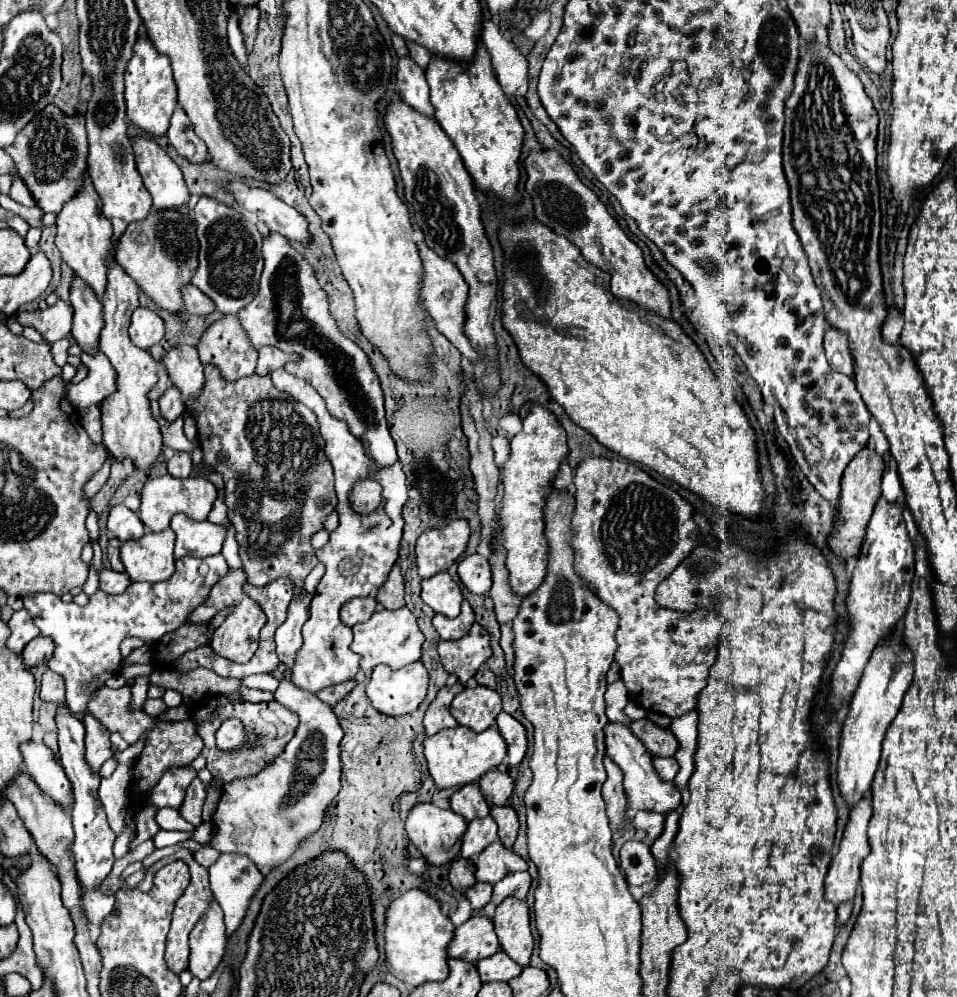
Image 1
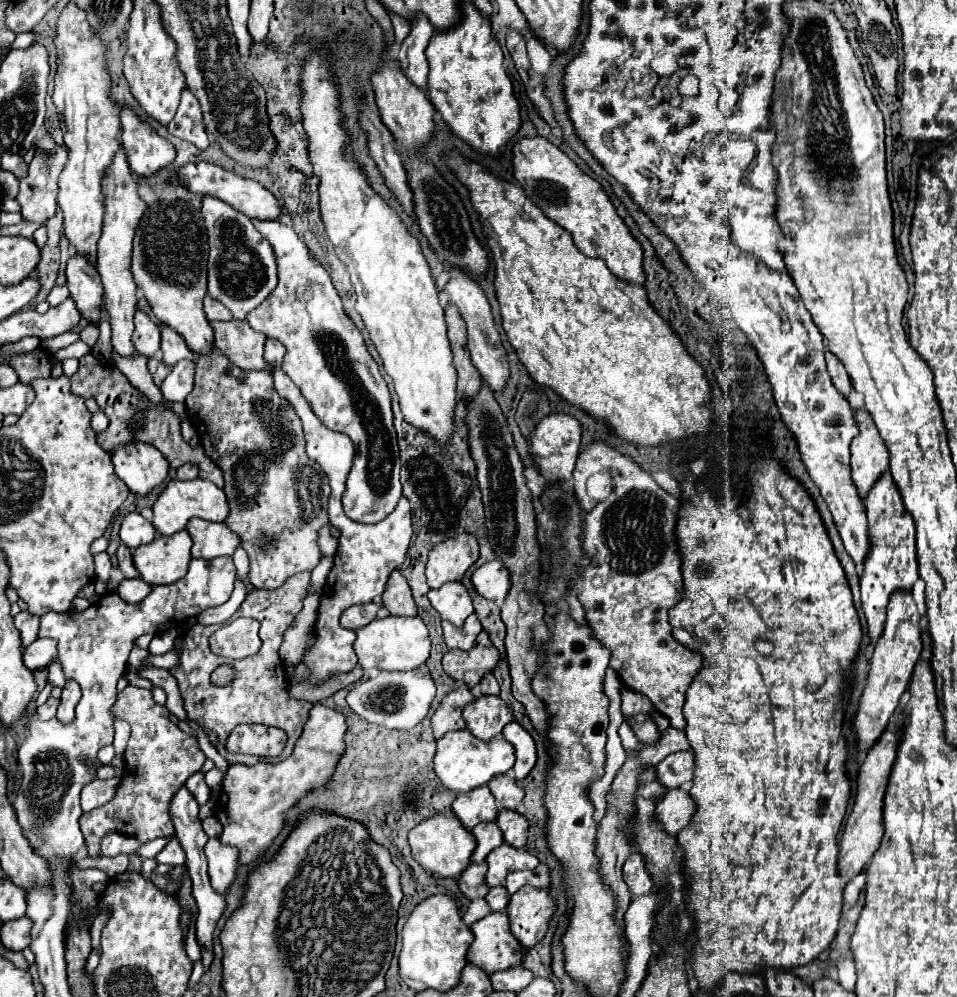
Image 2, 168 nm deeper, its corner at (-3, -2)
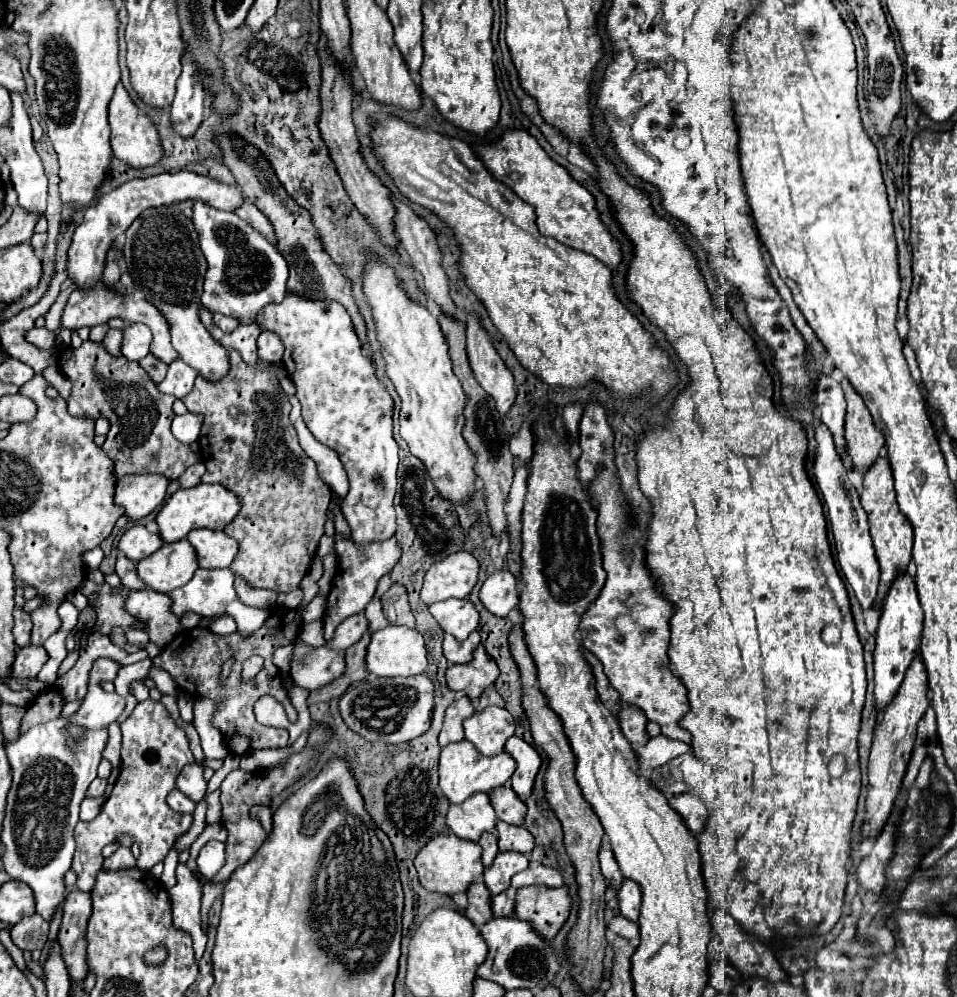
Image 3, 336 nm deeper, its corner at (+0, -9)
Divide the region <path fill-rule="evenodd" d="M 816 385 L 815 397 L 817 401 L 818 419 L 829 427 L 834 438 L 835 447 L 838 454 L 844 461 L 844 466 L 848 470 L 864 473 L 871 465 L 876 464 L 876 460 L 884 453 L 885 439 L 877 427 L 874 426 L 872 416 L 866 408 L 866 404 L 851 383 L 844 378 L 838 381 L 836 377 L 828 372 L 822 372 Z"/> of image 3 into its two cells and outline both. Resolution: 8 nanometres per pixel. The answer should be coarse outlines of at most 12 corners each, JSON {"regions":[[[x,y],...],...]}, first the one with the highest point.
{"regions":[[[822,372],[816,385],[818,419],[829,427],[844,466],[847,404],[841,382]],[[841,381],[847,409],[845,449],[864,473],[885,439],[851,383]]]}

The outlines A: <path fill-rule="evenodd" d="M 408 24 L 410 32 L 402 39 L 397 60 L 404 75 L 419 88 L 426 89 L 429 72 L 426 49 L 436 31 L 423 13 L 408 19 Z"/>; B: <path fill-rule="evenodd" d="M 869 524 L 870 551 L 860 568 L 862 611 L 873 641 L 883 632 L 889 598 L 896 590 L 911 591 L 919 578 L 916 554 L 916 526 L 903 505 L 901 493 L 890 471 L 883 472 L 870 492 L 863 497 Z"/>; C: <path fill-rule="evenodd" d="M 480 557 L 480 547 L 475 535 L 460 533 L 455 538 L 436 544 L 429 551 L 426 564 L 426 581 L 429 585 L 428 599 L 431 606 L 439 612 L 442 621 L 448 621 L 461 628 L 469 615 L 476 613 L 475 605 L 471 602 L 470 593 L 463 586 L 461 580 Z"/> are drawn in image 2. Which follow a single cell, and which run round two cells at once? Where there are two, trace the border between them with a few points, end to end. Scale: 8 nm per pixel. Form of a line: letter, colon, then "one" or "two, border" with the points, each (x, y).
A: one
B: one
C: two, border (460, 581), (449, 581), (440, 587), (429, 589)

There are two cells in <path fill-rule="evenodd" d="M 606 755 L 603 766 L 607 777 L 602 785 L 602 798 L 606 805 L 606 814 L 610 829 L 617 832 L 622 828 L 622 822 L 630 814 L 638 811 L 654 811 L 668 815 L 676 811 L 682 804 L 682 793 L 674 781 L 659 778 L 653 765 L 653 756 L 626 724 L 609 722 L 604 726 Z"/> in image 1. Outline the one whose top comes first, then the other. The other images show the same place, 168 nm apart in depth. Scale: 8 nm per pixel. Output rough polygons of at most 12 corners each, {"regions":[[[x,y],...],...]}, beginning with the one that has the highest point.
{"regions":[[[626,724],[604,726],[606,755],[623,772],[630,814],[668,815],[682,804],[674,781]],[[607,755],[602,785],[610,829],[629,816],[623,772]]]}

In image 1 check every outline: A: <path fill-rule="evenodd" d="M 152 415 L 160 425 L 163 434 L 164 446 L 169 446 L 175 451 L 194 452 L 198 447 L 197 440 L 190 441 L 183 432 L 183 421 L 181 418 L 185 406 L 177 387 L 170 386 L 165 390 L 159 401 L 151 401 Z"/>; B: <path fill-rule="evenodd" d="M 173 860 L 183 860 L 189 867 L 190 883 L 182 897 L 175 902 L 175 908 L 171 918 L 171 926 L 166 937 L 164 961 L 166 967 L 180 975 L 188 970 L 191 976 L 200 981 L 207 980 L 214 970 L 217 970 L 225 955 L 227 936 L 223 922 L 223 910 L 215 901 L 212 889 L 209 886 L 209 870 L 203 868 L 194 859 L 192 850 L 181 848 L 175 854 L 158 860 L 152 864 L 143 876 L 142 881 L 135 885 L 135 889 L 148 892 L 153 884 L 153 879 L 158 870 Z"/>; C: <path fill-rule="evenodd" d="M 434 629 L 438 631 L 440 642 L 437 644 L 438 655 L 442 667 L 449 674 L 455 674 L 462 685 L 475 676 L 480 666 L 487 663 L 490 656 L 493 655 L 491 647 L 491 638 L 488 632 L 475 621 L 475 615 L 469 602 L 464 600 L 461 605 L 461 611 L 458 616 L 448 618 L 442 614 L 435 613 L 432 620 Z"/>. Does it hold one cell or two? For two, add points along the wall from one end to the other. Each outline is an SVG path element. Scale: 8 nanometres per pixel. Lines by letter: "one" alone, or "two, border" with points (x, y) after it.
A: two, border (159, 401), (158, 413), (166, 423), (173, 422), (180, 417)
B: two, border (215, 901), (188, 934), (189, 954), (187, 969)
C: two, border (474, 620), (467, 632), (458, 639), (441, 639)

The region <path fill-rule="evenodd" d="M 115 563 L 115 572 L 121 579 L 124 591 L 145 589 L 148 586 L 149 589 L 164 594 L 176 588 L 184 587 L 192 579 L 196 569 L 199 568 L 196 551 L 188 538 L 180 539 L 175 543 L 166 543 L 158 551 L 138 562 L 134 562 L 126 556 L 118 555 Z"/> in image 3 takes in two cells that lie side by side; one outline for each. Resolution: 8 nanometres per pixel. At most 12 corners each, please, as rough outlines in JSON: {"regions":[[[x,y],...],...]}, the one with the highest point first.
{"regions":[[[188,538],[137,562],[158,593],[184,587],[199,568]],[[118,555],[115,572],[124,591],[147,587],[137,574],[137,562]]]}

